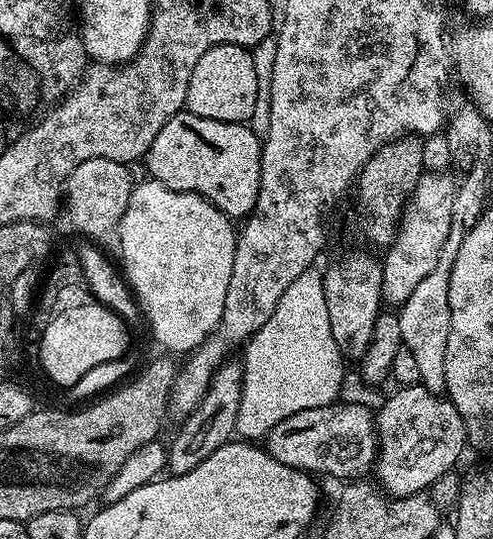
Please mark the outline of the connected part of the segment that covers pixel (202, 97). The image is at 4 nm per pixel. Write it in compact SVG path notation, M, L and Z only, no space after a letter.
M210 46L188 80L185 109L196 116L223 120L246 120L256 108L256 68L250 62L251 51L245 46Z

